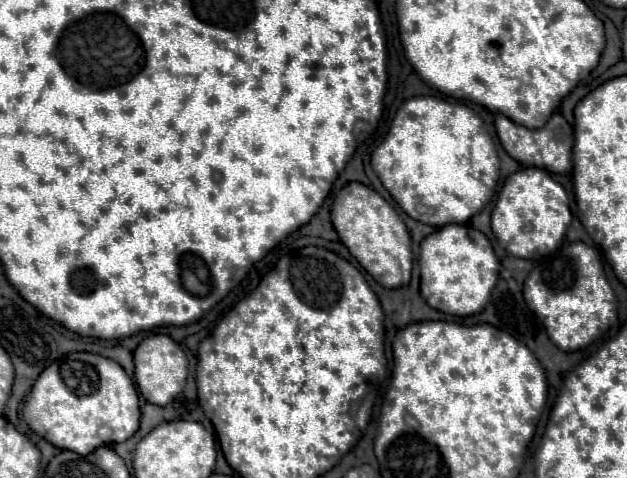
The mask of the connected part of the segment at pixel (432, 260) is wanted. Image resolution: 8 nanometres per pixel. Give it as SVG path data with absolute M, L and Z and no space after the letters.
M450 223L436 229L420 243L420 293L426 303L438 311L450 315L474 315L480 313L494 289L500 271L500 261L486 235L472 225Z

